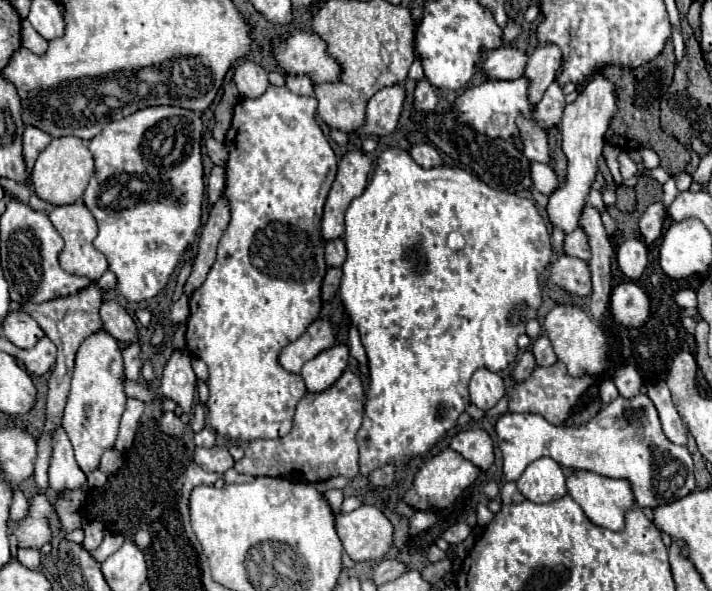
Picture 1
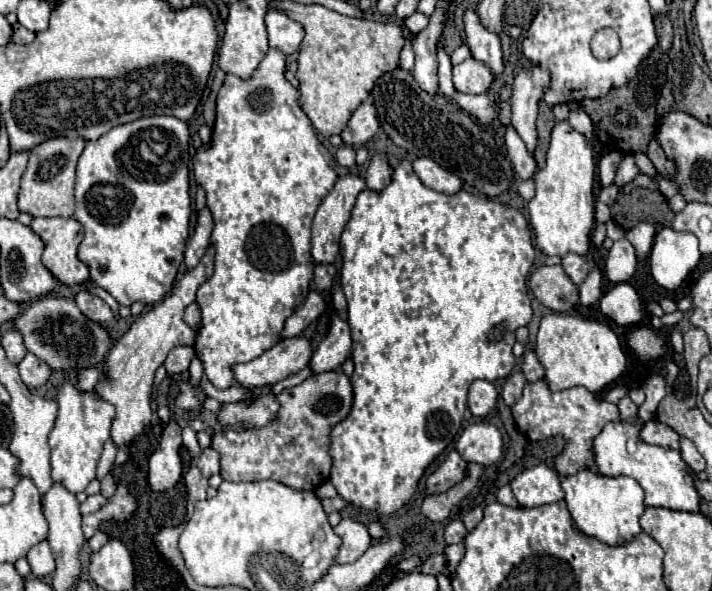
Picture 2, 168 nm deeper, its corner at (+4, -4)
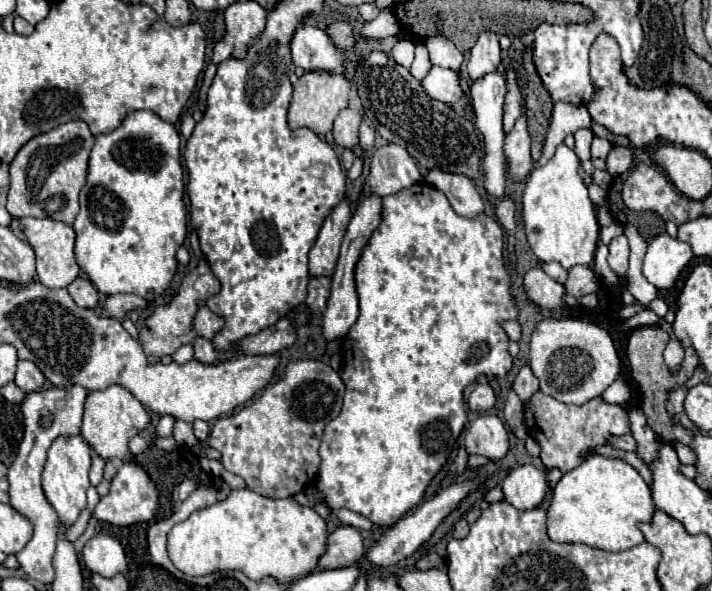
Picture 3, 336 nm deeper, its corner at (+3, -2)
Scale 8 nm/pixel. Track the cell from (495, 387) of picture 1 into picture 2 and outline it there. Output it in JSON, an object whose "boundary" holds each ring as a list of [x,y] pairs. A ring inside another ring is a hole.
{"boundary":[[[486,380],[472,382],[470,392],[468,392],[468,408],[472,416],[486,418],[488,412],[496,408],[496,398],[498,398],[498,390],[494,388],[494,384]]]}

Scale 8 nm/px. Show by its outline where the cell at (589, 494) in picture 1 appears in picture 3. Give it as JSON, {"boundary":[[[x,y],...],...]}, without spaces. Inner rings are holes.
{"boundary":[[[595,454],[557,482],[547,508],[547,530],[555,542],[581,542],[607,552],[619,552],[645,540],[637,524],[649,522],[653,510],[651,490],[633,466]]]}

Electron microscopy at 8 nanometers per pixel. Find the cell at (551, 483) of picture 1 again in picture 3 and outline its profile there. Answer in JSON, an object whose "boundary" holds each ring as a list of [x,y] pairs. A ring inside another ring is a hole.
{"boundary":[[[531,464],[517,466],[515,470],[511,470],[501,486],[505,500],[519,510],[537,508],[547,494],[545,472]]]}

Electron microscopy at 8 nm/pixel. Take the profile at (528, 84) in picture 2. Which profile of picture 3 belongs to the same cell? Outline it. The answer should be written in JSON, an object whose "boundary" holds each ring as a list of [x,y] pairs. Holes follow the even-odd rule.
{"boundary":[[[523,108],[523,116],[515,122],[515,128],[505,136],[503,148],[505,148],[505,158],[509,162],[509,172],[513,174],[513,178],[515,180],[525,178],[533,168],[531,136],[529,136],[529,128],[527,128],[525,108]]]}

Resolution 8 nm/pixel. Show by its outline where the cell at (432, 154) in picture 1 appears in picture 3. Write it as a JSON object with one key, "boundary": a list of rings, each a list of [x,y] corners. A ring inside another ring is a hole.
{"boundary":[[[433,168],[423,174],[423,180],[427,184],[435,186],[437,190],[441,190],[449,198],[449,202],[457,214],[461,214],[465,218],[473,218],[475,214],[483,212],[481,196],[467,176],[449,174],[449,172],[441,172],[441,170]]]}

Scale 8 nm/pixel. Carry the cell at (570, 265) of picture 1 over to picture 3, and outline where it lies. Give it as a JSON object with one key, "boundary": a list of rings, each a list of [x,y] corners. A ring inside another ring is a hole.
{"boundary":[[[531,268],[525,274],[523,286],[527,290],[527,296],[545,310],[559,310],[565,306],[565,302],[563,302],[565,286],[561,282],[557,282],[555,278],[547,276],[541,268]]]}

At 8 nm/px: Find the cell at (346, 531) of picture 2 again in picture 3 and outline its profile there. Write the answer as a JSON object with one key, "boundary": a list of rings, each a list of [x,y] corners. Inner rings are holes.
{"boundary":[[[339,526],[327,538],[327,552],[319,558],[319,566],[333,570],[339,566],[351,566],[363,556],[363,536],[353,526]]]}

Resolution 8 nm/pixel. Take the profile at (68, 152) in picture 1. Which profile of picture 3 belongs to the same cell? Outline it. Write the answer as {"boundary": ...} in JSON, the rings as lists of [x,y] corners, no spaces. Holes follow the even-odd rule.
{"boundary":[[[81,120],[57,126],[51,132],[31,138],[11,162],[11,188],[7,196],[7,210],[11,216],[25,218],[53,218],[73,224],[79,212],[77,196],[87,176],[87,158],[93,146],[93,134]]]}

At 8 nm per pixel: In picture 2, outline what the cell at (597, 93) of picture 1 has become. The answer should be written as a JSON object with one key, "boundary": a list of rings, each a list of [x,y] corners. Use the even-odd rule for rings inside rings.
{"boundary":[[[558,122],[552,130],[546,166],[534,174],[536,196],[528,202],[530,228],[538,250],[546,256],[564,258],[568,252],[586,256],[594,230],[594,150],[588,140],[570,128],[568,122]]]}

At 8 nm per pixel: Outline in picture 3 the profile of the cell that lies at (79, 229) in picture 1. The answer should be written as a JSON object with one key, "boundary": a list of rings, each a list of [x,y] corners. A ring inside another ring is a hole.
{"boundary":[[[21,218],[23,234],[37,254],[37,276],[41,284],[49,288],[65,288],[79,276],[79,264],[75,262],[75,230],[65,222],[57,222],[51,218]]]}

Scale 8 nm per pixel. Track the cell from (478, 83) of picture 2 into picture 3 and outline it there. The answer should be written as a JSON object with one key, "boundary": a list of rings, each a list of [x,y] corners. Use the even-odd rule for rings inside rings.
{"boundary":[[[433,66],[429,70],[429,74],[421,80],[423,88],[427,90],[427,94],[439,102],[445,102],[445,104],[453,104],[457,100],[463,98],[463,88],[461,88],[461,76],[459,72],[455,70],[449,70],[449,68],[439,68],[439,66]]]}

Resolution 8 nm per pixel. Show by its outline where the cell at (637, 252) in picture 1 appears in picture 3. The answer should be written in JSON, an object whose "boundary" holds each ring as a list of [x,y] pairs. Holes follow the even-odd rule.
{"boundary":[[[621,234],[611,240],[609,244],[609,266],[617,276],[625,276],[629,266],[629,242]]]}

